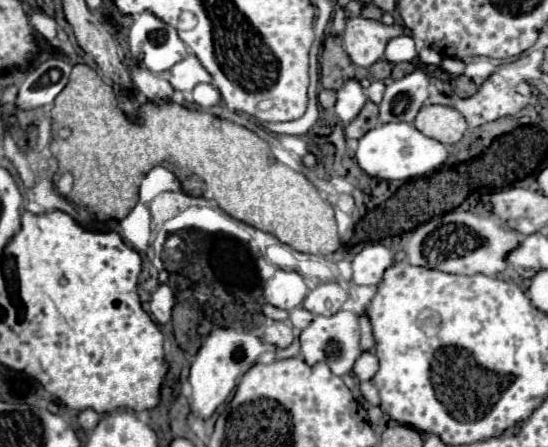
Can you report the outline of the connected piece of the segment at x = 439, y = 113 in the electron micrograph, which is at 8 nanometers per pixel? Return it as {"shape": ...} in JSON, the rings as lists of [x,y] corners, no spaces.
{"shape":[[[425,105],[423,111],[419,111],[419,115],[415,117],[413,125],[423,135],[443,145],[455,145],[467,131],[467,121],[463,119],[463,115],[443,105]]]}

